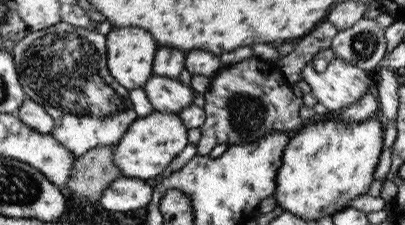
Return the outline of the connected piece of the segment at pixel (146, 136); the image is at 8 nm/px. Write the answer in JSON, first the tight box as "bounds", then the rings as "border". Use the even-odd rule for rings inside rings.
{"bounds":[113,111,188,180],"border":[[[154,111],[134,120],[128,131],[114,146],[113,162],[121,176],[149,180],[161,178],[169,170],[172,159],[188,145],[188,129],[176,112]]]}

